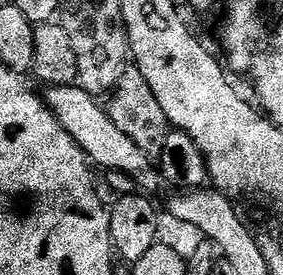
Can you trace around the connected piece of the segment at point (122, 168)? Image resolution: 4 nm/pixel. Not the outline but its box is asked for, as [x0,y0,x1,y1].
[43,85,163,193]

